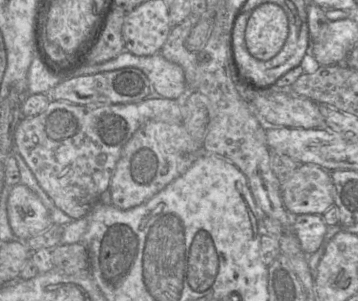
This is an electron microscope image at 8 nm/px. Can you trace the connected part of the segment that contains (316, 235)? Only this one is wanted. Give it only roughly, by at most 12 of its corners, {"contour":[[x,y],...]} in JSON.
{"contour":[[322,215],[296,216],[294,232],[306,255],[318,250],[327,227]]}

